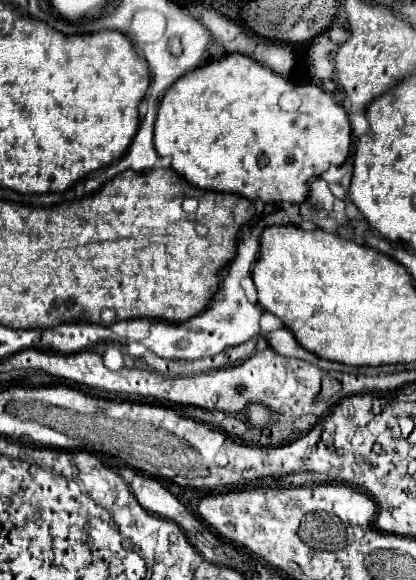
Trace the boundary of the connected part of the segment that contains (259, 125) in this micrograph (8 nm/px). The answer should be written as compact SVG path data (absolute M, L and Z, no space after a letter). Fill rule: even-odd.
M228 54L218 62L188 72L170 86L158 106L154 144L156 152L164 158L170 158L172 168L182 178L202 190L232 192L238 196L246 196L248 200L286 200L290 204L296 204L306 198L310 180L326 172L330 166L344 164L350 152L350 122L346 110L336 104L332 96L320 86L310 82L292 84L246 54ZM288 96L298 100L294 110L280 104L280 98Z

